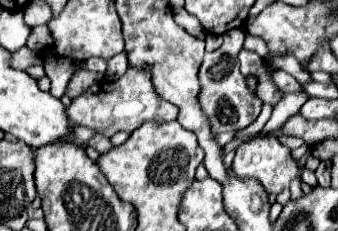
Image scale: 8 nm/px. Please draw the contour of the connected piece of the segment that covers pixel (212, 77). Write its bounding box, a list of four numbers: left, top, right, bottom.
[201,28,263,132]

